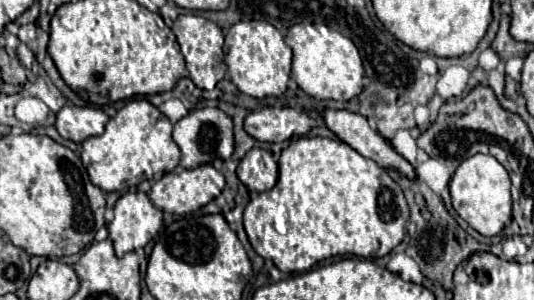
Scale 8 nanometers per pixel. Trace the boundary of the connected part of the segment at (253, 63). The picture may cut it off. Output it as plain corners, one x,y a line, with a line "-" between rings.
240,21
230,27
224,43
228,75
238,91
262,99
280,97
288,89
292,49
284,43
282,33
264,21

